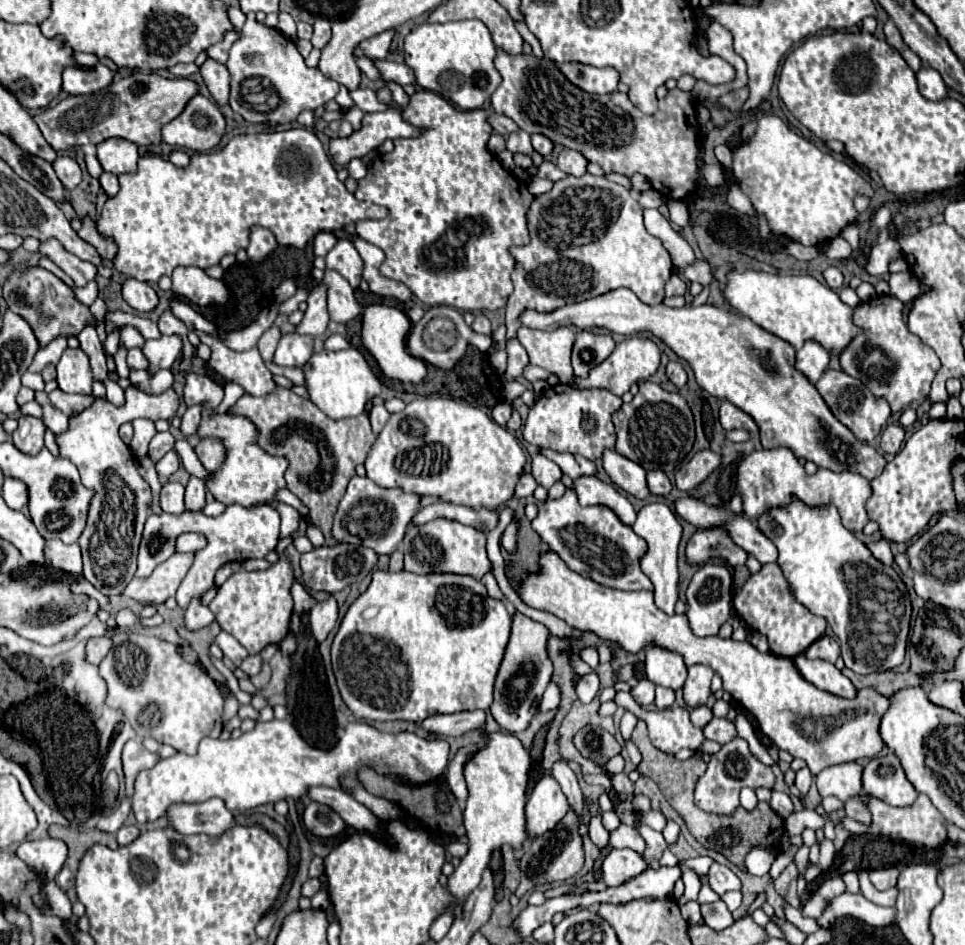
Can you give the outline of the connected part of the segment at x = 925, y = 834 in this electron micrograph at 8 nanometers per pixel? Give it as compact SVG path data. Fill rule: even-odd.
M923 793L909 807L893 807L893 805L887 805L873 797L873 799L869 799L869 809L873 813L873 825L877 825L883 835L887 835L895 841L901 841L901 843L907 843L907 845L913 845L913 847L925 849L925 851L937 849L947 841L945 819L941 817L941 813L937 813L937 809L929 801L929 797L925 797Z

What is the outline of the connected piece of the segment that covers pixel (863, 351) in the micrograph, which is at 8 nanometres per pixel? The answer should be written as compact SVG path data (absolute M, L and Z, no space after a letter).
M877 295L865 303L859 303L853 311L853 323L861 327L861 335L837 355L841 371L859 379L875 397L885 399L891 407L891 415L901 413L913 401L925 401L931 383L941 369L937 353L923 343L917 335L909 333L903 321L903 303L893 295Z

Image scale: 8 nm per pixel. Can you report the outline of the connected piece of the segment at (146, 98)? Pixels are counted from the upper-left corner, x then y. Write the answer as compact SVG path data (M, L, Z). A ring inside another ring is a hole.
M133 71L131 75L119 81L113 81L109 87L97 93L67 97L59 105L37 113L33 119L37 127L41 129L45 141L55 151L63 151L65 145L75 147L87 141L97 143L97 141L105 141L111 137L123 137L137 145L159 145L161 127L169 123L171 119L175 119L185 109L187 101L193 95L197 95L197 83L191 79L165 79L157 73ZM97 129L101 131L101 139L95 135Z

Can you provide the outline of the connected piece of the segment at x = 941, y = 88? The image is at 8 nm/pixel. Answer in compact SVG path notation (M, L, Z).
M921 67L917 71L917 83L919 83L919 91L923 97L931 99L931 101L939 101L947 97L947 85L943 83L941 75L931 69L931 67Z

